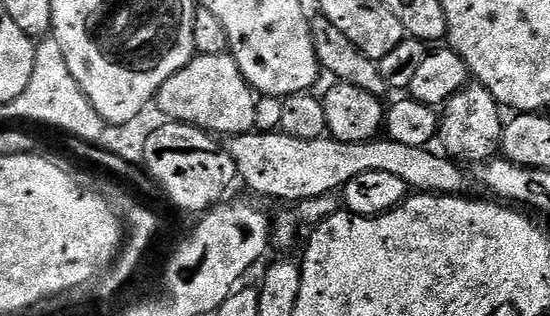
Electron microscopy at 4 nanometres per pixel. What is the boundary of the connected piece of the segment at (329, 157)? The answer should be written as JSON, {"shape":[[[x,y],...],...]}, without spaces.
{"shape":[[[255,131],[231,137],[225,146],[232,155],[232,163],[236,163],[240,181],[260,196],[275,197],[278,201],[301,203],[333,194],[356,179],[356,175],[364,175],[364,171],[388,171],[388,175],[404,179],[407,187],[419,193],[457,197],[471,192],[471,178],[459,162],[441,152],[433,153],[430,147],[408,147],[408,143],[389,139],[344,143],[327,135],[309,141],[281,131]]]}

